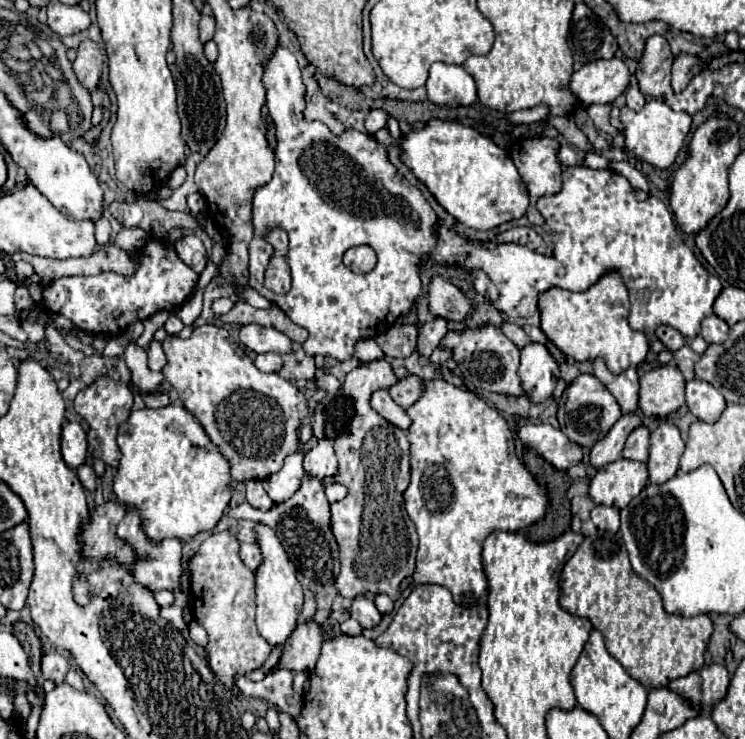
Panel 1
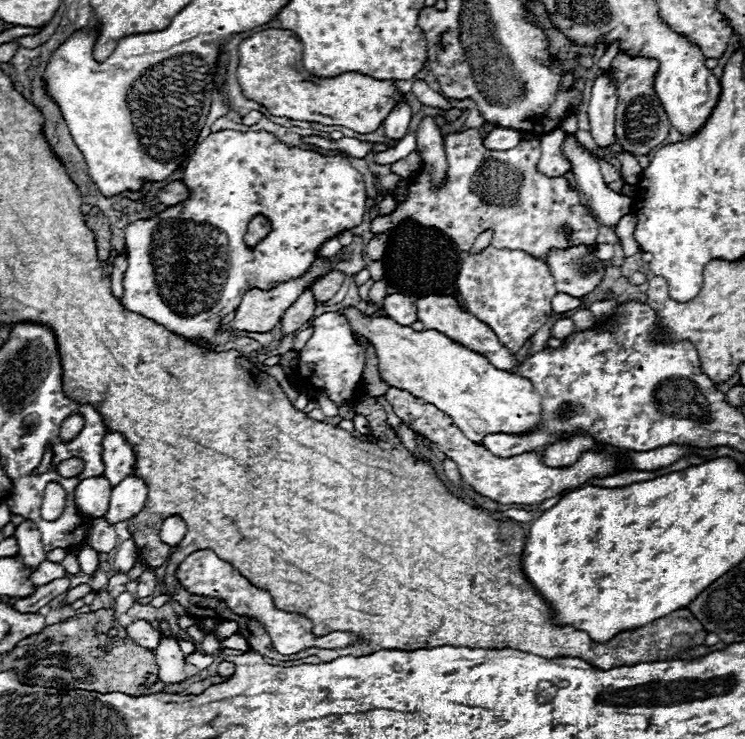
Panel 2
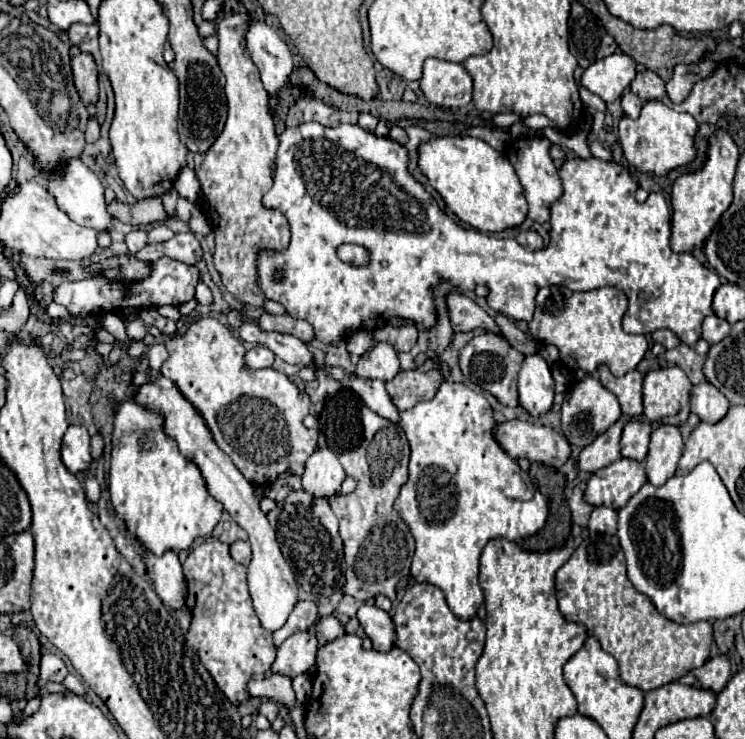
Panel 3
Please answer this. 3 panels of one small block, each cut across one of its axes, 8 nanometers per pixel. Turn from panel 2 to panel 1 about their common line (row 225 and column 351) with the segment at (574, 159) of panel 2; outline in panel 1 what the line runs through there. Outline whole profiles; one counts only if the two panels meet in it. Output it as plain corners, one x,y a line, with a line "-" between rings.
356,596
352,600
350,616
356,618
362,628
374,628
382,620
382,614
376,610
374,602
370,598
366,598
366,596

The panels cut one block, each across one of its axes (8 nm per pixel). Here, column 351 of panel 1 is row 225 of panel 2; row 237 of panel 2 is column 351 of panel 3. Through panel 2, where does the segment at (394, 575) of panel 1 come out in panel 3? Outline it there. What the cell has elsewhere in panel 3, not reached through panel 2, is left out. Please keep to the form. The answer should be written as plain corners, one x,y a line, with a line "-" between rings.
362,406
362,432
362,442
338,456
346,474
356,480
356,490
348,496
332,498
330,502
338,516
340,536
344,542
346,584
342,590
360,602
372,600
378,594
386,594
394,602
396,584
410,574
414,552
414,536
400,512
394,508
400,488
408,482
410,448
398,424
384,420
366,406

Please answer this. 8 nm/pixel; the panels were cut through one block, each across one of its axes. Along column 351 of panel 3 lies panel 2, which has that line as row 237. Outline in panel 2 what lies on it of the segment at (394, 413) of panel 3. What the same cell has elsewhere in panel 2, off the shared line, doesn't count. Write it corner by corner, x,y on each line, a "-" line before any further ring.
378,234
366,244
366,256
370,260
382,260
388,246
388,234

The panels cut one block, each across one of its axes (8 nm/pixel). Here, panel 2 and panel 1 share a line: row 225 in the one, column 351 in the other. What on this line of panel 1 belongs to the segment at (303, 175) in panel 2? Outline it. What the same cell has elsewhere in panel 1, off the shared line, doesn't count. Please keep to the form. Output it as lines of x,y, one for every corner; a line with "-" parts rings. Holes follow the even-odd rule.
278,46
274,58
266,66
264,74
266,86
266,106
268,114
276,126
276,170
268,184
260,186
252,194
252,226
254,236
250,242
250,280
248,284
258,290
264,298
284,310
284,314
298,326
308,330
308,340
302,344
308,356
330,356
338,362
354,358
354,348
364,338
376,338
386,332
392,322
406,314
414,300
422,292
418,264
428,256
428,266
434,262
460,264
468,272
474,268
484,270
492,282
500,288
500,300
496,308
512,318
532,316
536,310
538,294
558,286
570,292
588,290
602,274
616,270
622,274
624,284
630,292
630,328
644,334
654,332
660,324
680,330
686,338
694,338
700,332
700,322
714,314
712,304
722,292
722,284
712,276
696,258
694,252
684,244
678,234
672,214
662,200
646,198
638,202
630,182
612,170
592,170
588,166
566,168
562,178
564,186
558,194
546,196
537,201
537,209
545,219
545,224
553,230
554,249
552,256
542,256
532,250
526,250
516,244
490,244
490,242
468,242
448,230
434,232
436,214
430,204
422,198
422,192
416,186
410,186
398,170
390,164
386,150
370,136
364,136
358,130
346,130
342,136
334,136
325,124
318,121
304,120
306,108
306,86
302,82
302,72
296,62
296,56
-
282,228
290,238
288,264
292,268
292,290
284,296
268,292
264,288
262,276
270,258
270,244
266,236
270,230
-
366,244
376,256
378,264
372,274
354,274
344,266
342,256
346,250

